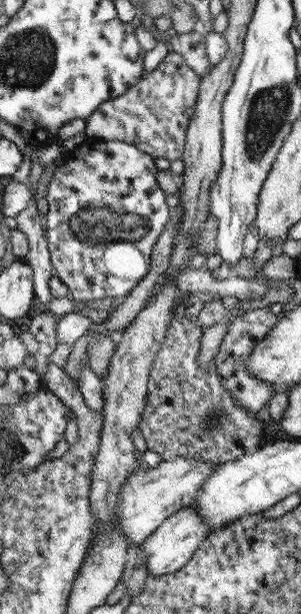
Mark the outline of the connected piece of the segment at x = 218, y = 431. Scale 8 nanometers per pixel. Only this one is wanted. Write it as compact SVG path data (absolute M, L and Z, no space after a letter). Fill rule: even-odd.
M173 313L170 331L153 362L148 384L148 405L144 408L138 428L147 442L148 450L160 454L164 461L176 457L198 457L218 466L259 448L264 423L262 418L250 415L231 397L223 385L222 376L217 373L215 358L210 369L198 367L196 358L203 331L197 316L187 318Z

